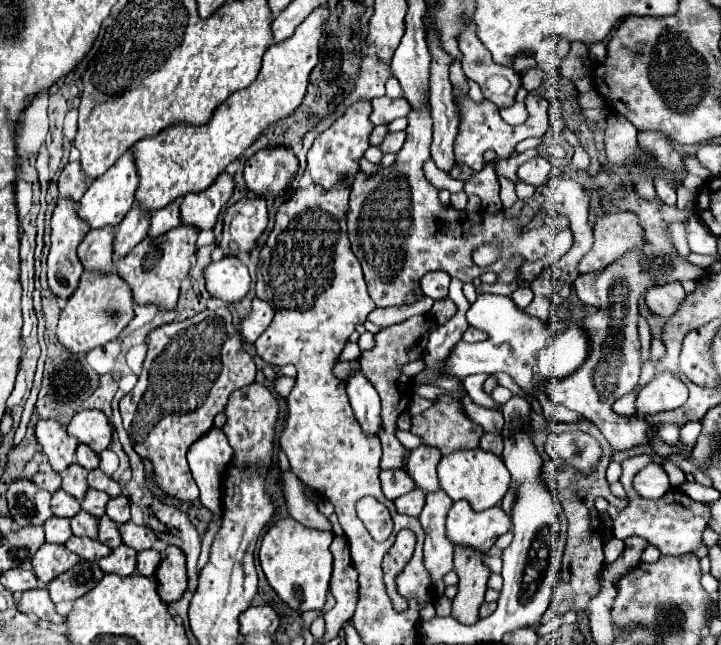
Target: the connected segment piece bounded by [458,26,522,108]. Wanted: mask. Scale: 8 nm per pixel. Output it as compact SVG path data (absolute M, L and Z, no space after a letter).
M468 26L468 28L458 36L458 44L460 44L460 50L462 50L462 54L464 54L464 58L462 58L462 70L464 70L464 74L466 74L472 82L476 82L476 84L480 86L480 90L482 90L484 96L486 96L486 100L494 102L498 108L512 106L516 92L522 88L522 76L520 76L516 70L510 70L508 66L500 66L500 64L492 62L492 56L488 54L486 46L476 38L474 26Z

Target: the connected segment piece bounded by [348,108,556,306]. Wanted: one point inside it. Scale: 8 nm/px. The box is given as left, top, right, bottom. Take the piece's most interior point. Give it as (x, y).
(396, 223)

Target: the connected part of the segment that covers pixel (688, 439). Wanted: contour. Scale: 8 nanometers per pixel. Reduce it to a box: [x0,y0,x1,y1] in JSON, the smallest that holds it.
[680,422,702,450]

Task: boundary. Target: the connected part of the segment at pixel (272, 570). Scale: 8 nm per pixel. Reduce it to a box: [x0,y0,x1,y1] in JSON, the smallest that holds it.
[260,518,332,612]

